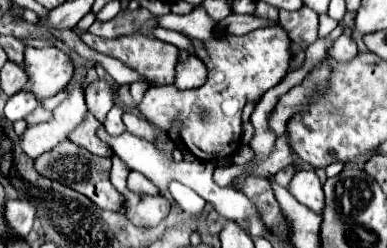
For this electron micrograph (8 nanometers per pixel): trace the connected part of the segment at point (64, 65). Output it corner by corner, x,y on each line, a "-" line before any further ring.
26,47
24,71
28,73
30,91
36,95
36,99
46,99
70,83
74,75
74,61
70,53
58,47

